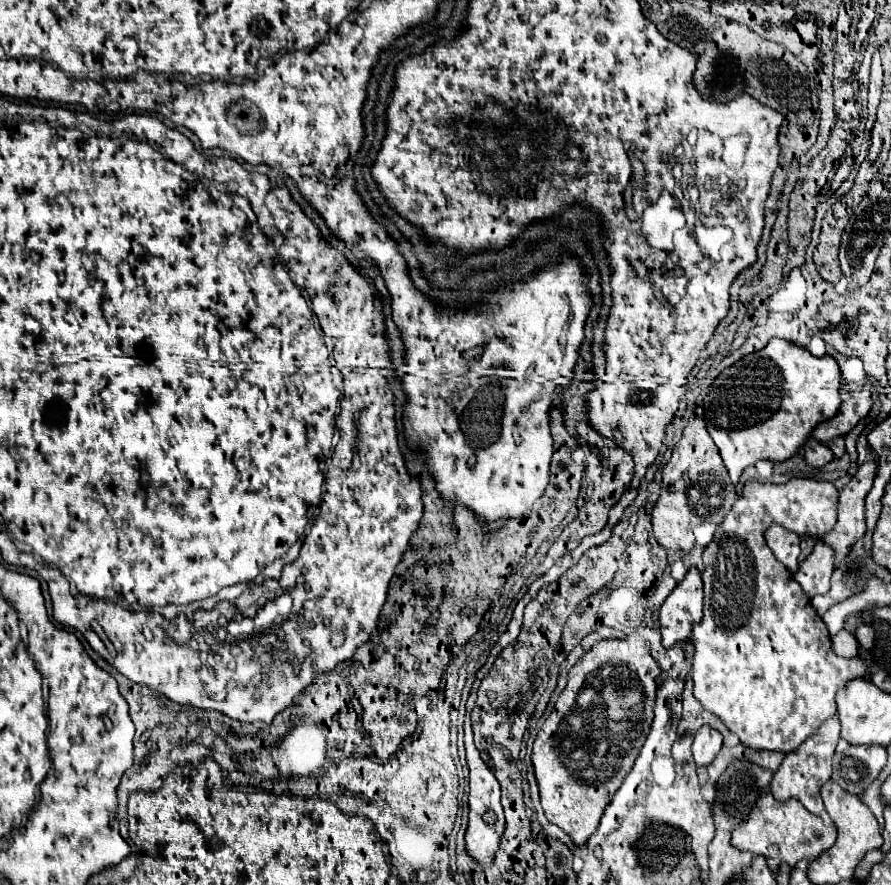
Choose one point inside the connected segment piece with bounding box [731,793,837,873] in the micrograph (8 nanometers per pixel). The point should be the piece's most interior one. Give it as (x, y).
(786, 832)

